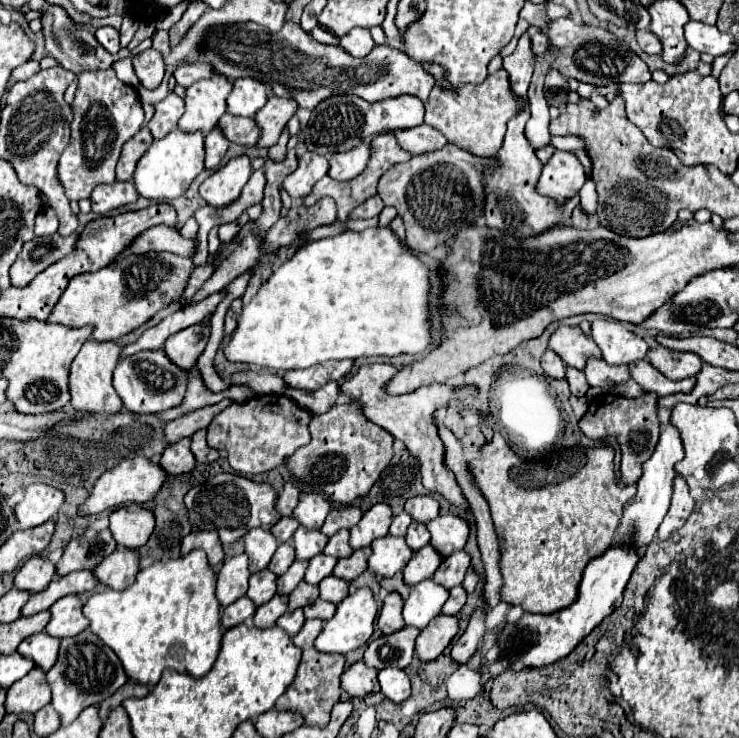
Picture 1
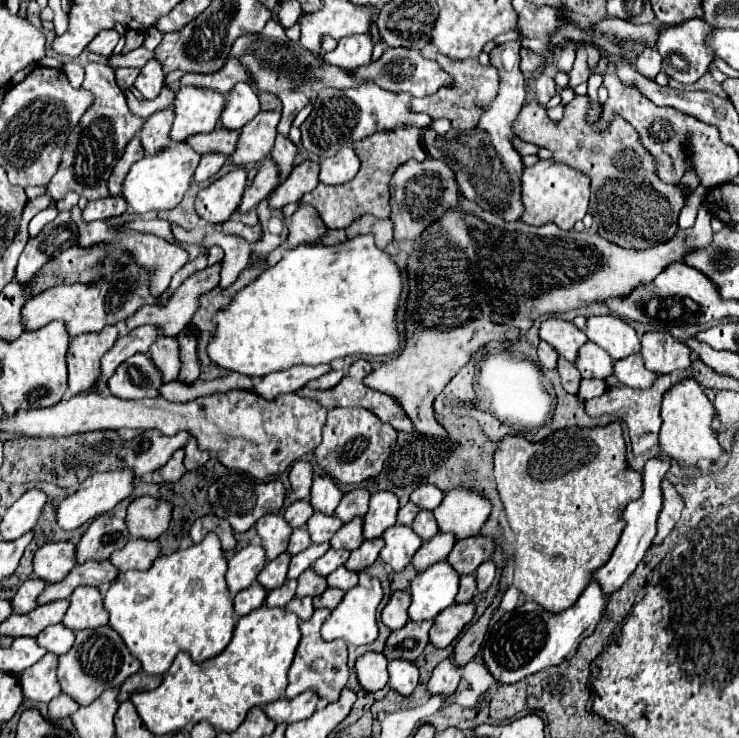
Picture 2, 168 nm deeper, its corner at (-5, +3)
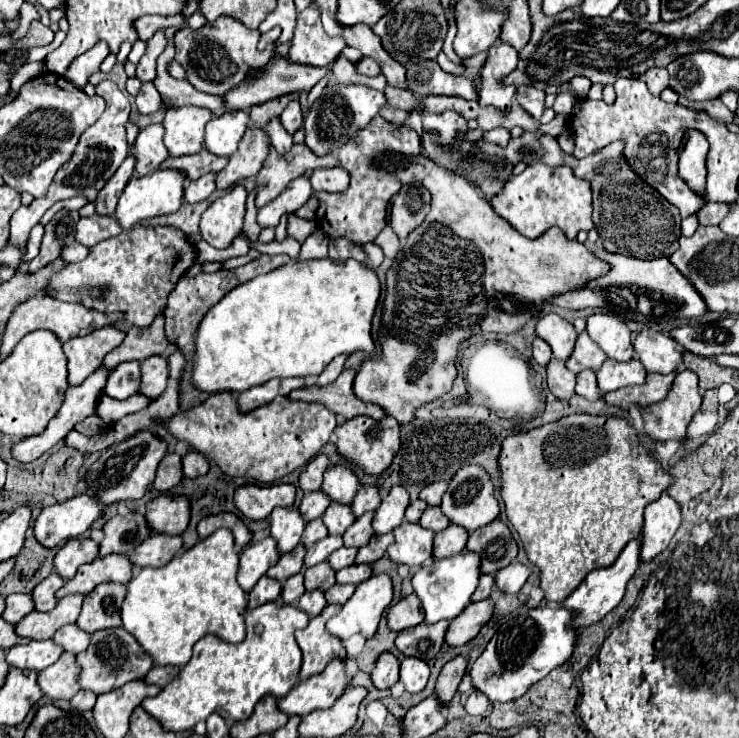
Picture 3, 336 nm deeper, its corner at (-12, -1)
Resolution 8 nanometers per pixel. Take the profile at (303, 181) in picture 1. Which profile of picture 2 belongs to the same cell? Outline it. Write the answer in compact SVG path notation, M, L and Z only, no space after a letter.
M305 159L291 171L289 179L275 189L269 205L273 209L281 209L287 203L297 203L301 195L313 191L317 185L319 185L319 161Z

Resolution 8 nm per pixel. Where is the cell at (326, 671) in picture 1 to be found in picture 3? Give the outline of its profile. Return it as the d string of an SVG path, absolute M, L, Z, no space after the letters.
M326 605L320 615L310 619L310 623L296 631L296 643L302 649L304 661L300 669L300 679L306 679L306 675L314 675L316 671L322 671L328 665L328 659L340 655L346 659L346 649L342 647L340 639L334 635L328 635L326 621L340 611L342 605Z

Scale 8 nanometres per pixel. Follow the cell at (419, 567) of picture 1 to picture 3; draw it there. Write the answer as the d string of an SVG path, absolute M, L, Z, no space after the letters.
M450 523L444 531L436 533L434 537L434 557L444 559L448 555L458 555L458 551L464 551L466 541L468 541L468 531L464 531L464 527Z

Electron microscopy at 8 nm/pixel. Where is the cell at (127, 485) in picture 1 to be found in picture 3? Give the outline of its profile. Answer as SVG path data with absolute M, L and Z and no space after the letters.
M88 493L52 507L44 507L34 521L36 541L42 547L52 549L68 539L80 537L78 531L86 531L100 517L100 513L100 503L96 503L96 499Z

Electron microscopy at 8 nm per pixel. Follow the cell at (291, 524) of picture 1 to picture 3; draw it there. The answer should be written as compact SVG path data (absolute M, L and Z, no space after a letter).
M312 491L312 493L304 495L300 513L302 513L304 521L312 521L316 517L322 517L328 505L330 505L330 499L328 499L328 495L324 495L324 491Z

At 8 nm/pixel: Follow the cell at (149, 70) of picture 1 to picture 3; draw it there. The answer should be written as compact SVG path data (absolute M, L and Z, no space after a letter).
M142 83L140 93L136 95L138 113L142 113L142 115L156 113L156 111L160 109L160 103L162 103L162 97L160 97L160 93L156 91L154 83Z

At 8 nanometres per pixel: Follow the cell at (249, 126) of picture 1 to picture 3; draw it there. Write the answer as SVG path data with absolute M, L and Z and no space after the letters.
M200 151L196 155L188 155L188 157L180 157L180 159L172 159L168 157L160 169L176 169L182 171L188 179L198 179L200 175L206 173L218 173L220 169L224 169L228 163L228 159L212 159L212 155L208 155L206 151Z

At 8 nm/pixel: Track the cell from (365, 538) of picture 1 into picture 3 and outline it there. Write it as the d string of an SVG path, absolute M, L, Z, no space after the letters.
M394 485L386 499L382 499L380 507L376 509L376 517L372 523L374 531L380 535L394 531L394 527L398 527L404 521L404 511L408 503L410 503L408 491L402 485Z

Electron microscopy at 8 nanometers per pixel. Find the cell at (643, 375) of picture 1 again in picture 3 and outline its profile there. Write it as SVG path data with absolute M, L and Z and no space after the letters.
M606 359L602 367L596 371L598 389L602 393L610 393L626 385L640 385L644 383L644 379L646 379L646 371L638 359L630 359L626 363Z

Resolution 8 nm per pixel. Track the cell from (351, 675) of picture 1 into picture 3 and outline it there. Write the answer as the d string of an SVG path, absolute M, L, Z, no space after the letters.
M388 651L382 653L372 671L374 685L378 689L390 689L394 683L398 683L398 669L400 669L400 661Z

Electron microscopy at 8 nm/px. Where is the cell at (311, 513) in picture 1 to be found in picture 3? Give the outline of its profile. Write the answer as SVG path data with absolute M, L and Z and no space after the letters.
M346 465L328 467L324 473L322 491L336 503L352 503L358 491L358 477Z

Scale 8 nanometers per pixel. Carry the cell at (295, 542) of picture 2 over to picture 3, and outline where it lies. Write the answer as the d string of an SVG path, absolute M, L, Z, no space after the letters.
M320 517L314 519L314 521L308 521L306 529L304 529L304 535L302 535L302 545L310 547L312 543L324 539L326 535L328 535L328 531L326 531L326 527L324 527L324 523L322 523Z

